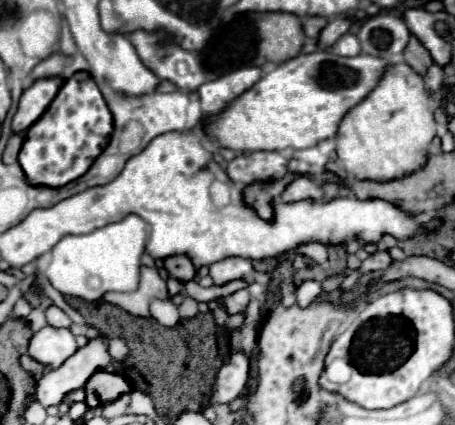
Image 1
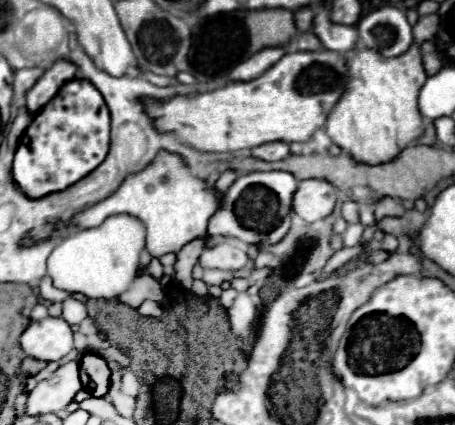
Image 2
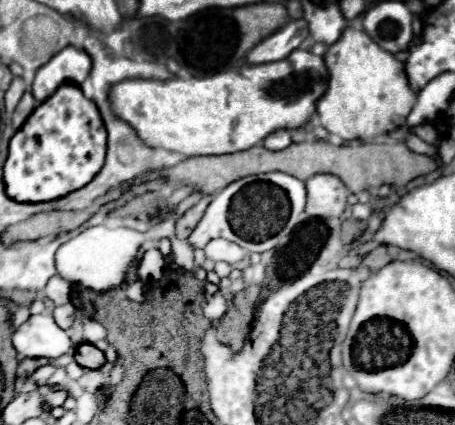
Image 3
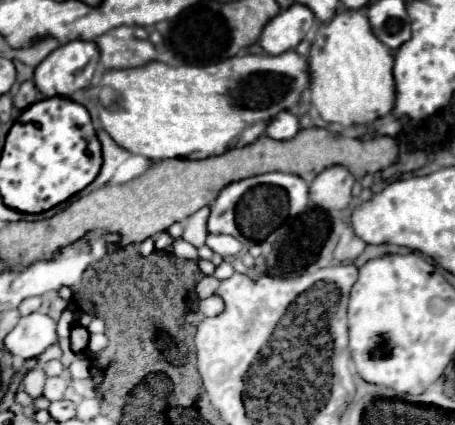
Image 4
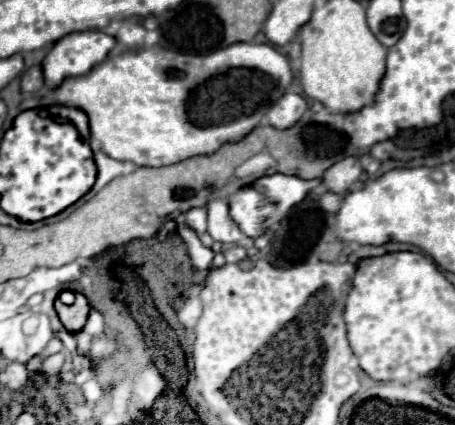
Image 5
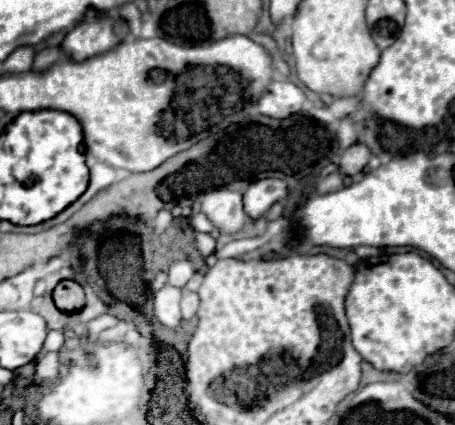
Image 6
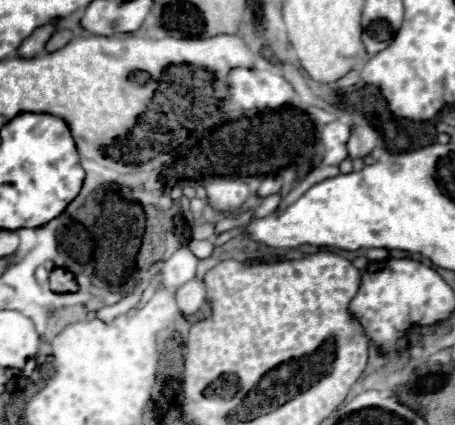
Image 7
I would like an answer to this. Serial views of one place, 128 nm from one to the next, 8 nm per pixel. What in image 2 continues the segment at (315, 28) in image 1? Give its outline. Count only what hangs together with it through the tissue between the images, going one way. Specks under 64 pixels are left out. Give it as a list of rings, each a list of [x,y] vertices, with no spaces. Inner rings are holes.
[[[300,8],[298,12],[294,12],[294,18],[296,18],[296,26],[298,26],[300,32],[312,30],[312,20],[314,20],[312,8]]]

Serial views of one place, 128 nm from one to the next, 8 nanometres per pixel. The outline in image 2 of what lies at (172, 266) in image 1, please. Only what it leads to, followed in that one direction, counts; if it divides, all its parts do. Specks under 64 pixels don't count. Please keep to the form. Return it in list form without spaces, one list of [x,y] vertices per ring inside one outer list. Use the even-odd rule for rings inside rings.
[[[192,240],[190,244],[186,244],[180,252],[176,252],[176,262],[174,262],[174,278],[178,282],[178,286],[186,292],[190,292],[192,286],[192,268],[196,266],[200,252],[204,248],[204,240]]]

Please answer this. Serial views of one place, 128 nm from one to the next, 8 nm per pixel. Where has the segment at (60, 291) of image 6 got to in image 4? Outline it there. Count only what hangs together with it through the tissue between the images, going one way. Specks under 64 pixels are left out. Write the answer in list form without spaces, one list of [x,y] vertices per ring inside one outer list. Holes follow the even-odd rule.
[[[74,326],[70,340],[72,340],[72,352],[82,354],[82,352],[88,350],[88,332],[86,332],[86,328]]]

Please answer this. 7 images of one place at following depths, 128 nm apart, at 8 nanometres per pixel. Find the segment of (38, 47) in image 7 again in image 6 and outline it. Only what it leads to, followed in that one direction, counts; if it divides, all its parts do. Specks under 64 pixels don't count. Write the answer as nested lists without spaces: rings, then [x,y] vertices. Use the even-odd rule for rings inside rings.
[[[22,46],[16,48],[16,52],[12,52],[6,60],[4,60],[4,72],[28,72],[32,68],[32,60],[34,60],[34,48],[30,46]]]

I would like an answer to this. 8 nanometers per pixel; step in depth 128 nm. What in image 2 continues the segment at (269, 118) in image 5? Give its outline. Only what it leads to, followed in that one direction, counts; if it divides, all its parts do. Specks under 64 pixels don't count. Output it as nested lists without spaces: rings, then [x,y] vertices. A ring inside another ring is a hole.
[[[272,142],[272,144],[262,144],[258,148],[252,148],[252,156],[256,160],[276,162],[276,160],[284,160],[286,156],[290,156],[290,150],[288,150],[288,144],[284,142]]]

